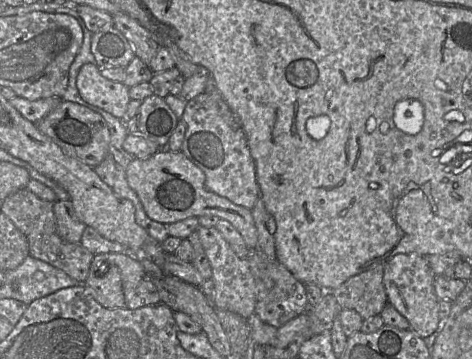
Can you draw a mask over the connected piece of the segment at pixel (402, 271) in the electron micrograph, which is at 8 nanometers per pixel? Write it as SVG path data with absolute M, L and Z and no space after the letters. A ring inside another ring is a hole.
M397 254L384 263L383 284L387 301L409 322L409 330L421 338L433 334L440 324L439 299L434 290L436 275L426 257L420 254Z

